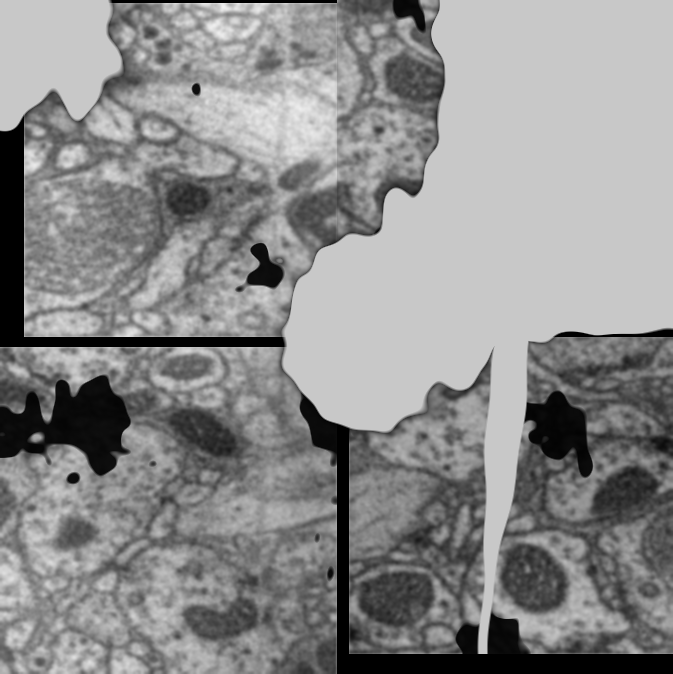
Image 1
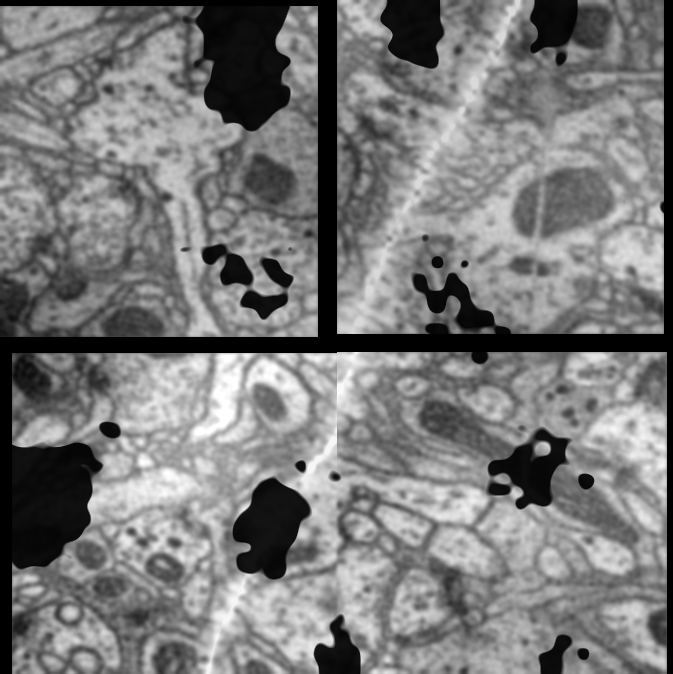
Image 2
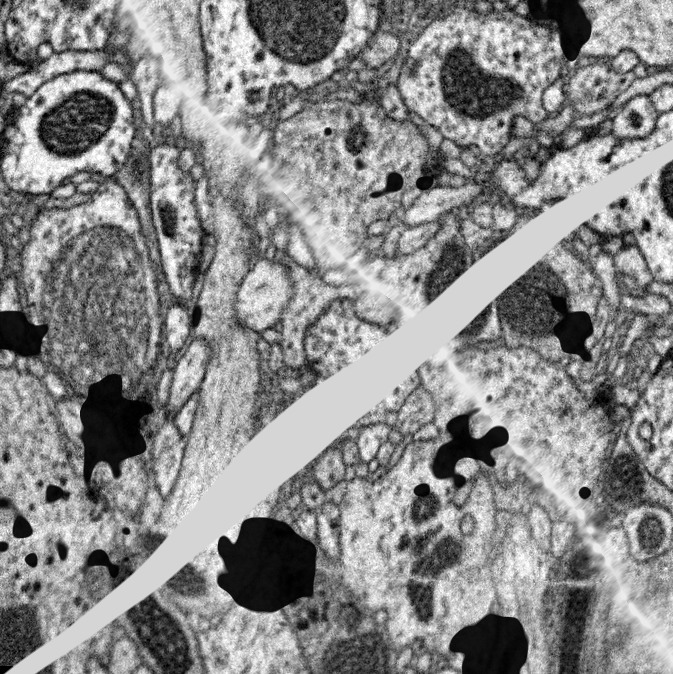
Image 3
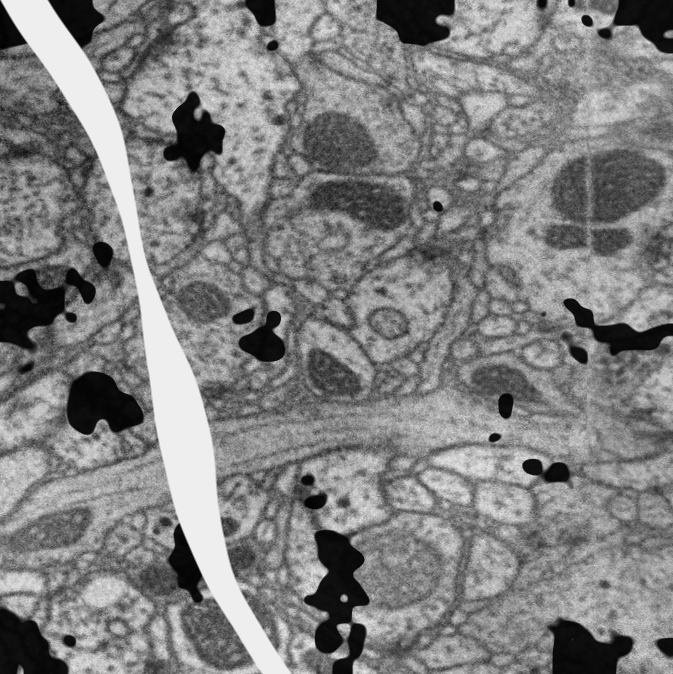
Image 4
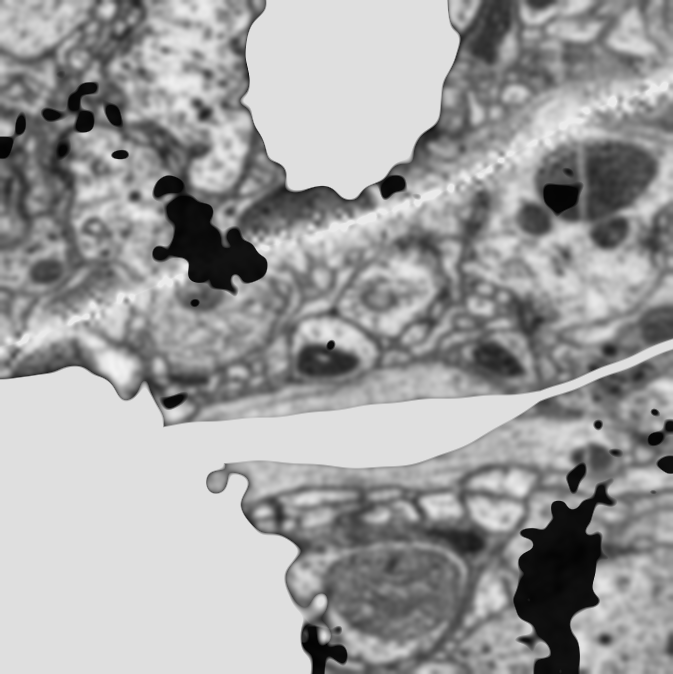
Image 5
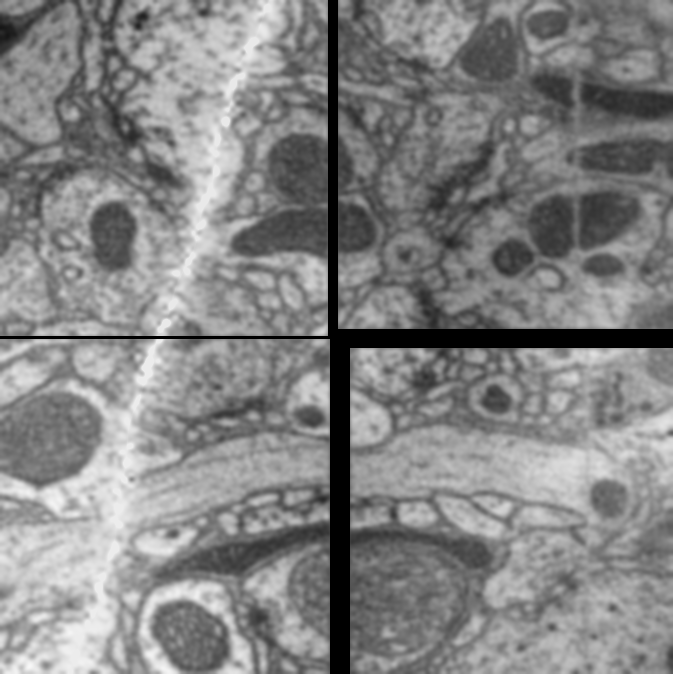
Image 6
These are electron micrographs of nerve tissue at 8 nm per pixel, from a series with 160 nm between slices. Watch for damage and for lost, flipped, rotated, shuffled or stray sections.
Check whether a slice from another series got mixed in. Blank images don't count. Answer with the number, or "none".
none

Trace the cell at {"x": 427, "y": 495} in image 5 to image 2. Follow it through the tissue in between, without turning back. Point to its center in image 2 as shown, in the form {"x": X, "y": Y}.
{"x": 413, "y": 530}

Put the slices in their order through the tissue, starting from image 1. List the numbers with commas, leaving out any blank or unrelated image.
1, 3, 6, 5, 4, 2

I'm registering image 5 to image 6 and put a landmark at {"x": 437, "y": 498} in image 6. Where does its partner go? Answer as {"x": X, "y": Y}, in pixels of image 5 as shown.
{"x": 442, "y": 490}

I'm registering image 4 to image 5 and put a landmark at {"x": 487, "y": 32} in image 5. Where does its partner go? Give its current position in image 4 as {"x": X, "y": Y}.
{"x": 515, "y": 36}

